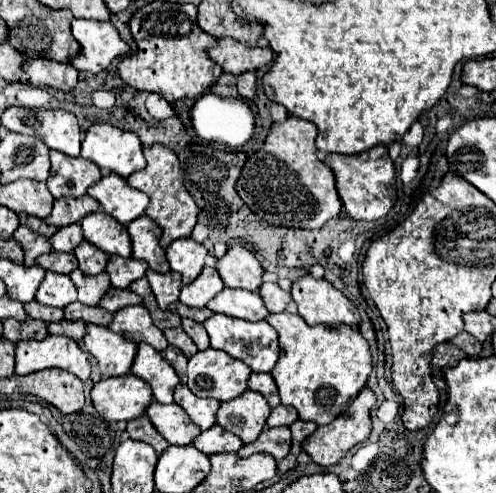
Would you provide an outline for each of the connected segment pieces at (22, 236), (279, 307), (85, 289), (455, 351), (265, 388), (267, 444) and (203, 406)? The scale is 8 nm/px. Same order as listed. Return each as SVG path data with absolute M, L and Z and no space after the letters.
M20 225L20 227L14 231L14 239L16 239L16 241L22 245L22 249L24 249L24 263L26 263L26 265L34 265L36 257L52 251L52 245L50 245L50 241L48 241L44 235L38 235L38 233L30 231L30 229L24 227L24 225Z
M262 283L260 287L260 295L264 299L264 305L270 313L280 313L286 309L286 305L290 303L290 293L284 291L278 283Z
M72 271L70 279L74 281L76 289L78 289L78 301L84 305L98 305L98 301L102 299L102 295L108 291L110 287L110 279L106 273L98 273L98 275L84 275L82 271Z
M440 343L434 347L432 351L432 373L434 375L442 375L444 367L452 367L458 365L458 361L462 361L466 355L464 351L460 351L456 345L452 343Z
M252 373L252 375L248 377L248 389L262 393L270 407L280 405L278 387L276 387L276 383L274 383L274 379L272 379L270 373Z
M266 427L256 441L244 445L238 457L250 457L254 453L270 453L274 459L284 459L290 451L290 429L288 427Z
M180 383L176 387L174 403L178 403L202 431L210 429L216 423L216 411L220 407L220 401L216 401L216 399L200 399L184 383Z

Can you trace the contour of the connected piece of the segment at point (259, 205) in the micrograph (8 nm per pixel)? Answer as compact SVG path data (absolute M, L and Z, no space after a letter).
M288 115L282 123L272 123L270 133L262 147L254 151L242 167L240 179L236 181L236 191L240 199L266 223L280 227L300 227L300 229L320 229L328 219L342 211L338 191L334 187L334 173L316 157L316 125L310 121L296 119Z

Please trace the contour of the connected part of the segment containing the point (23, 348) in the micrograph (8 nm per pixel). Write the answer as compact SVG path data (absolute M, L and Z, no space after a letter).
M48 335L42 341L24 339L16 345L16 375L28 375L50 367L74 373L82 381L90 375L88 353L84 353L74 339Z

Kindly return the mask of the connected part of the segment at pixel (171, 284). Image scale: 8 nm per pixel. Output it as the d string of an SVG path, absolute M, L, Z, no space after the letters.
M148 269L146 271L146 277L150 281L150 287L152 287L154 295L156 295L156 301L158 301L158 307L160 309L166 309L170 303L176 303L178 301L180 287L182 287L180 273L176 273L176 271L156 273L156 271Z

